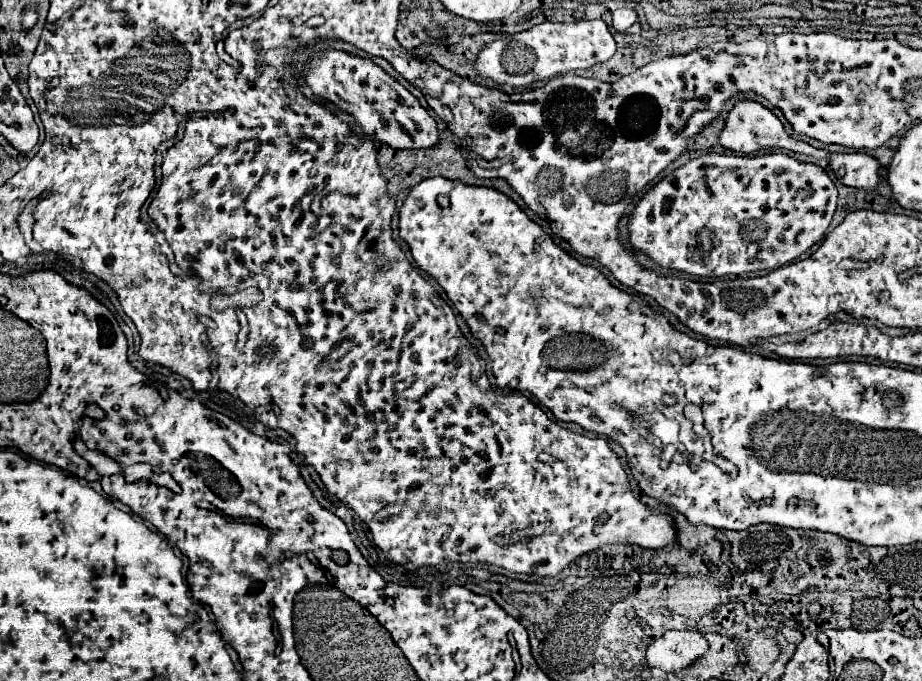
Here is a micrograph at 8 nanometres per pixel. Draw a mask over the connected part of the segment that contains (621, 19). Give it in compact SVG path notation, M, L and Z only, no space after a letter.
M619 8L613 14L613 28L617 32L627 32L637 22L637 12L633 8Z

